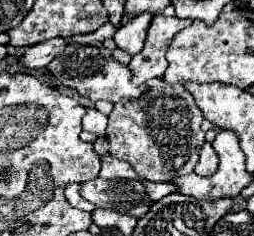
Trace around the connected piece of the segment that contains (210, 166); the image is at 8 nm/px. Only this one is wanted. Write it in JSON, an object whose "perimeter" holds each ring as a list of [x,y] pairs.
{"perimeter":[[[204,143],[202,149],[200,149],[200,161],[194,167],[194,173],[200,175],[200,177],[210,177],[210,175],[216,173],[216,169],[218,169],[216,153],[214,153],[214,149],[212,149],[210,143]]]}

